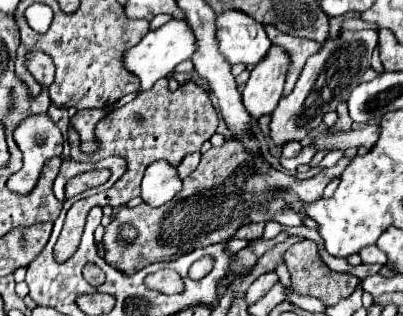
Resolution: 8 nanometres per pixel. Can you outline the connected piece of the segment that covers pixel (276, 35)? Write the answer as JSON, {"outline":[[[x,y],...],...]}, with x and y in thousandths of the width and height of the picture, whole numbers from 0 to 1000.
{"outline":[[[660,79],[660,104],[670,117],[670,130],[700,155],[710,155],[715,180],[720,180],[720,206],[710,225],[710,269],[705,269],[705,294],[720,294],[720,282],[730,275],[759,187],[769,174],[779,174],[794,155],[794,136],[784,130],[764,130],[764,123],[744,123],[744,117],[720,117],[710,104],[695,104],[685,85]]]}

